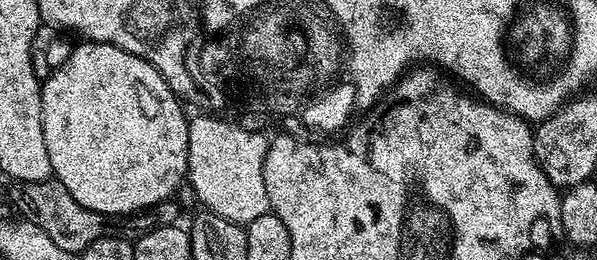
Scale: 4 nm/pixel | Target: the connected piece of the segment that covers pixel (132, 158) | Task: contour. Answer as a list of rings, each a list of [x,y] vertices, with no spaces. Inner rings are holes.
[[[80,42],[75,45],[66,58],[58,67],[51,69],[49,80],[43,81],[40,89],[42,98],[42,118],[44,119],[44,137],[46,138],[46,154],[50,154],[50,166],[52,167],[52,176],[59,180],[70,194],[74,194],[74,202],[82,202],[86,210],[94,210],[103,216],[114,216],[123,218],[133,212],[142,212],[151,210],[164,200],[171,200],[176,195],[176,188],[179,186],[188,174],[188,121],[189,117],[184,116],[184,108],[176,93],[170,90],[170,86],[142,58],[130,54],[113,44],[98,44],[95,42]]]

